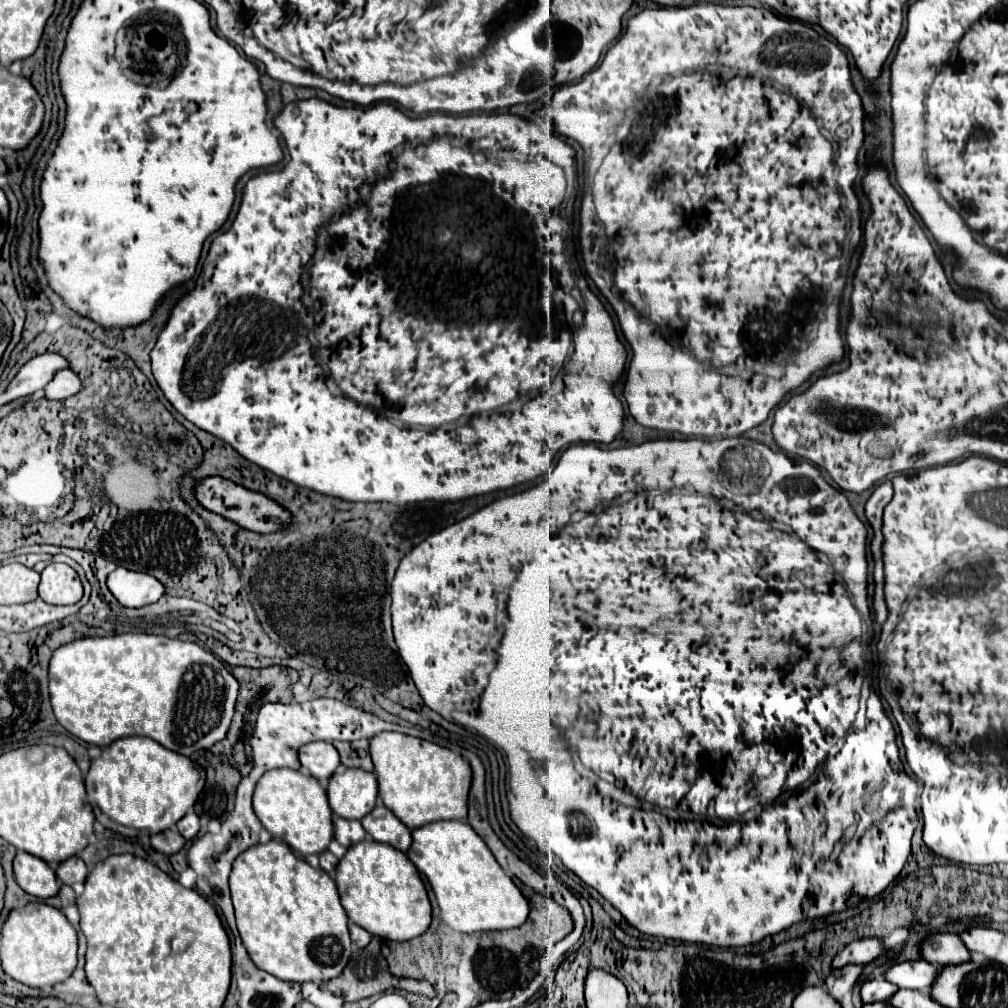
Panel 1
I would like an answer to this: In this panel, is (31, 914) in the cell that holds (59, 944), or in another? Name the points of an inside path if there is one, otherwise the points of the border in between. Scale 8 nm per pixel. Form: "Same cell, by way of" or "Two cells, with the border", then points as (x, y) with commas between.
Same cell, by way of (40, 935)

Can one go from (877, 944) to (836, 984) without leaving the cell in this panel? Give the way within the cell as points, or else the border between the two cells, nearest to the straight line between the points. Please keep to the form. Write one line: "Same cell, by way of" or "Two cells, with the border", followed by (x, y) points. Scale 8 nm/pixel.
Two cells, with the border (833, 969), (841, 968), (845, 965), (850, 964), (864, 965)

